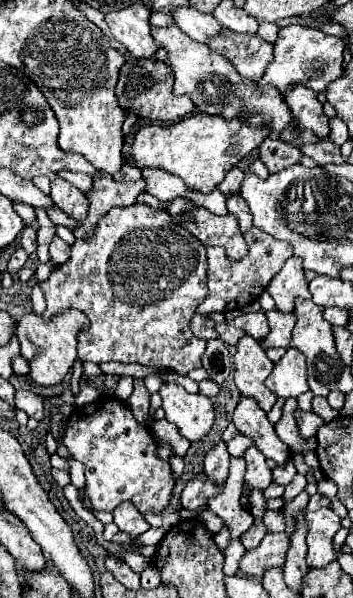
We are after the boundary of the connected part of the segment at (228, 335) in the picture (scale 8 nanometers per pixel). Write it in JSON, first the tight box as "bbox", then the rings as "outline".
{"bbox":[215,322,245,346],"outline":[[[221,322],[221,324],[215,324],[215,330],[217,330],[217,334],[219,334],[219,338],[225,342],[225,344],[229,344],[229,346],[235,346],[243,336],[245,336],[245,332],[241,332],[239,328],[233,328],[233,326],[229,326],[227,322]]]}

